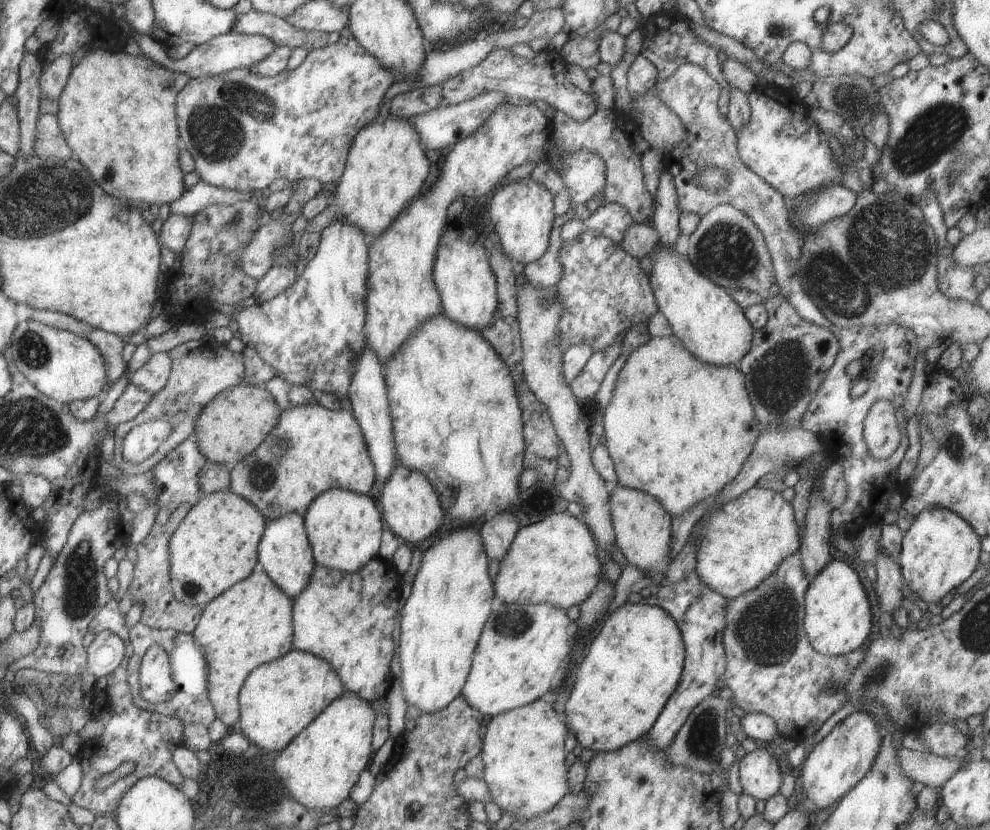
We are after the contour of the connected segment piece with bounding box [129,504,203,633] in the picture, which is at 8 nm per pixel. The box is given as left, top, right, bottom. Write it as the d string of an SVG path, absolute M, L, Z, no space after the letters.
M180 504L176 510L170 513L166 524L154 523L150 534L137 544L137 562L131 567L132 580L129 592L133 604L140 604L143 608L141 621L153 629L192 633L202 616L203 606L188 606L181 603L175 597L171 587L169 540L190 509L190 505Z

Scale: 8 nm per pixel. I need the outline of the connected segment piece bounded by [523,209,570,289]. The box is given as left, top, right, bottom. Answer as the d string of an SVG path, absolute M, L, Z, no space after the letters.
M569 209L568 214L564 213L556 216L554 230L552 230L552 236L549 238L550 248L547 248L538 260L525 265L523 274L532 286L543 289L555 287L562 278L562 267L558 260L558 254L556 254L560 247L558 245L558 228L562 228L568 220L570 220Z

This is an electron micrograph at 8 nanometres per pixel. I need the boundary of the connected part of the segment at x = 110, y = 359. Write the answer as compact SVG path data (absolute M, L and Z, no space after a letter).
M96 328L85 336L92 344L98 347L102 353L107 370L107 381L104 391L109 391L112 385L125 374L125 360L123 359L123 346L125 338L120 335L106 332L104 329Z

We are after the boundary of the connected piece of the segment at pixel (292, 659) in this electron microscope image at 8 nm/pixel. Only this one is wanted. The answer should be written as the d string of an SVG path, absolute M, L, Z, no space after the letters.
M292 648L284 656L257 666L246 677L239 692L240 718L236 728L247 736L253 750L260 746L282 751L345 691L343 680L327 660Z

